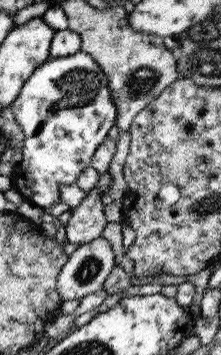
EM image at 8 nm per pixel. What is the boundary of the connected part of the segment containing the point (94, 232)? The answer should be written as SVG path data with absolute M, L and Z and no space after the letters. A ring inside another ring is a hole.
M103 173L95 189L88 192L84 200L71 212L71 217L66 225L66 240L70 243L90 243L93 239L100 238L106 227L103 196L108 194L112 187L112 175Z

